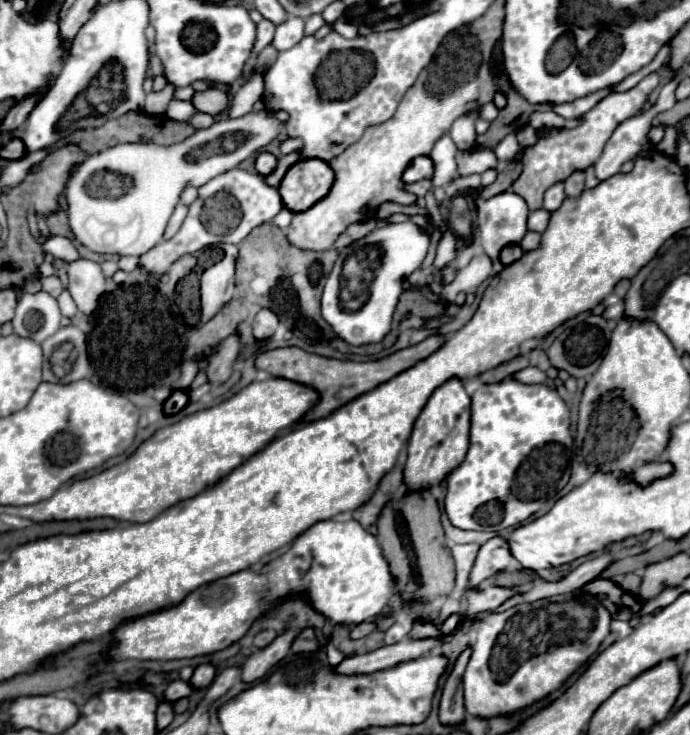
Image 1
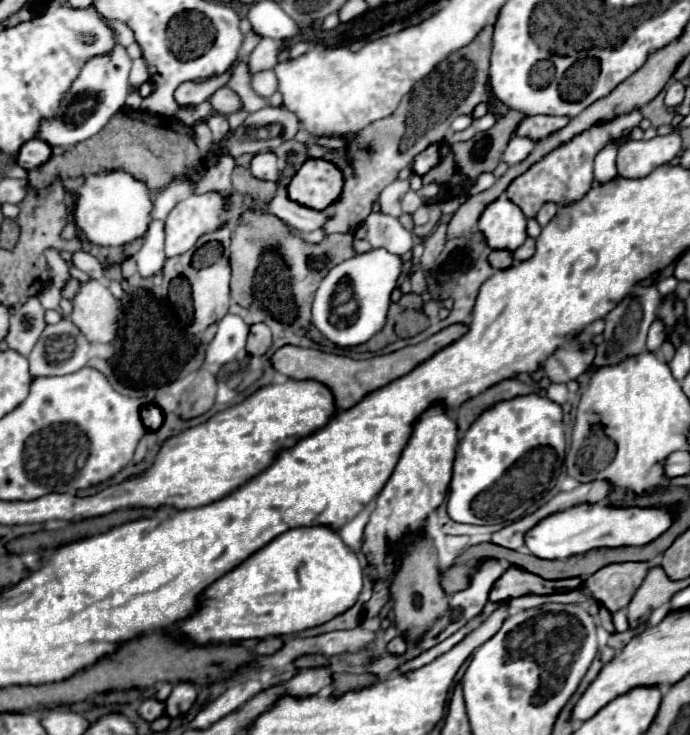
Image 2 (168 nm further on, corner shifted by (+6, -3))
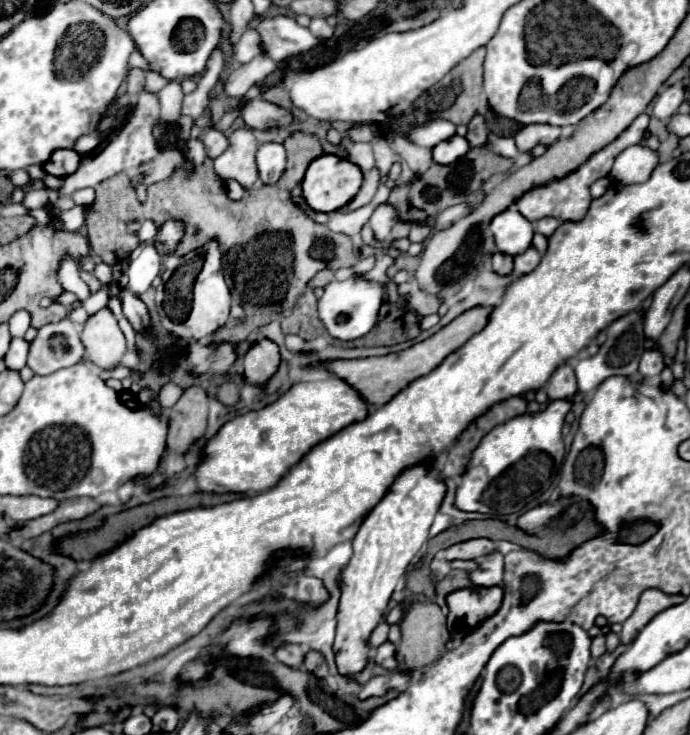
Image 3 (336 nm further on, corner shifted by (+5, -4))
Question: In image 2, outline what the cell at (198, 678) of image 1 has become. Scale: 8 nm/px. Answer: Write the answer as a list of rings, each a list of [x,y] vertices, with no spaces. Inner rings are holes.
[[[178,683],[174,685],[170,697],[166,699],[164,713],[174,719],[180,713],[186,713],[194,701],[196,701],[196,687],[192,683]]]

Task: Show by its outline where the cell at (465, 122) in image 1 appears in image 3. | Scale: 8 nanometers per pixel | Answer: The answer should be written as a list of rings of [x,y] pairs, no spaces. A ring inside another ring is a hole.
[[[431,120],[425,126],[411,130],[407,134],[407,140],[411,140],[413,144],[419,144],[419,146],[425,146],[425,148],[433,148],[435,144],[455,136],[455,130],[457,130],[457,126],[447,120]]]

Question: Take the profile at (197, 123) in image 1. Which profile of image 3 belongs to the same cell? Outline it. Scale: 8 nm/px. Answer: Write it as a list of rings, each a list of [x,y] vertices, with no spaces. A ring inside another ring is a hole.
[[[209,128],[203,132],[203,144],[205,144],[205,152],[209,158],[215,158],[219,154],[223,154],[229,146],[229,140],[223,136],[223,132],[215,130],[215,128]]]

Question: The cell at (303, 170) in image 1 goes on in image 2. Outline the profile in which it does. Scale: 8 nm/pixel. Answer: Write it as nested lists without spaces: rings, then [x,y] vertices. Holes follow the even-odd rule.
[[[308,159],[288,185],[288,197],[310,209],[326,209],[340,199],[344,175],[332,161]]]

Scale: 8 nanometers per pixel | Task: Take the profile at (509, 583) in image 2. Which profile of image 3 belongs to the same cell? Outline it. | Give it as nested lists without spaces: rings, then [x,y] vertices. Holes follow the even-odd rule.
[[[463,588],[447,596],[449,616],[447,626],[453,638],[461,640],[479,622],[495,614],[503,600],[503,588]]]

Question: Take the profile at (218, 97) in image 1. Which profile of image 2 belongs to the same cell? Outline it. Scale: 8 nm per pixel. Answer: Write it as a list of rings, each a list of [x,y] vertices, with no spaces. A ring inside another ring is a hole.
[[[222,87],[218,89],[212,97],[212,107],[214,111],[218,113],[224,113],[224,115],[230,115],[230,113],[238,113],[242,109],[242,99],[238,99],[238,95],[234,91],[230,91],[230,87]]]

